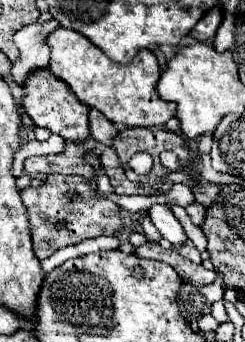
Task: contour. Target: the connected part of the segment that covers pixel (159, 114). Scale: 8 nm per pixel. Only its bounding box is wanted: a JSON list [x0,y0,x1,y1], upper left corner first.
[48,28,176,128]

